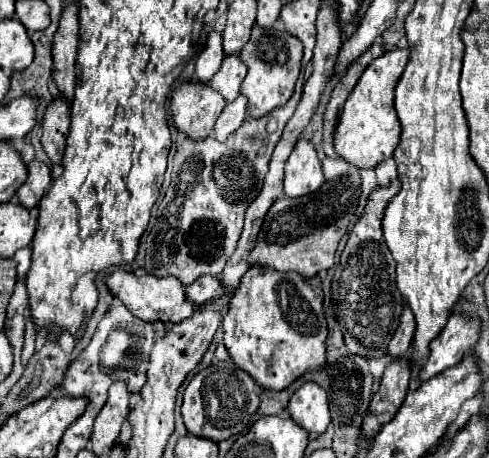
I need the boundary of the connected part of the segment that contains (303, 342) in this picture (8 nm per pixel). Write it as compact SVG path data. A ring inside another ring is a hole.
M254 265L244 273L222 327L224 345L232 361L264 389L286 389L306 371L326 363L328 327L318 277L304 279L294 271L280 273L264 265Z

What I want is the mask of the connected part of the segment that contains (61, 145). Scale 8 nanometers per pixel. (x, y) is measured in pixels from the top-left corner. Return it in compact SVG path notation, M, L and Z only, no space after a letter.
M56 97L42 119L42 147L52 165L62 165L62 153L66 149L66 137L70 133L70 105Z

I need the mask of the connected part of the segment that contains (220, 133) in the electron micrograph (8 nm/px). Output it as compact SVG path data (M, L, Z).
M240 95L234 103L226 105L222 115L218 117L218 121L214 125L216 139L226 141L226 137L230 137L232 133L236 133L236 129L240 129L244 119L246 119L246 97Z

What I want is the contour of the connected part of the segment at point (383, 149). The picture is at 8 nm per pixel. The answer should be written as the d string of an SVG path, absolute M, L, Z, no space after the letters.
M392 49L386 51L382 57L374 59L362 73L360 81L356 83L354 91L350 93L350 97L342 107L334 135L334 149L344 161L368 169L392 157L400 141L400 121L394 109L394 89L406 65L408 65L408 49Z

